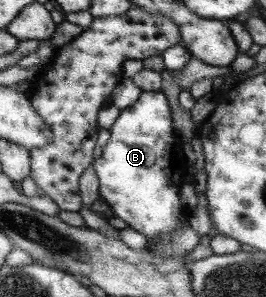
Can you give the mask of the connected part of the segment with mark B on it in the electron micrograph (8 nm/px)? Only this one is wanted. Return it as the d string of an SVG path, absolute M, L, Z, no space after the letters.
M141 92L136 102L119 112L109 128L109 135L111 137L101 149L101 155L91 163L98 180L99 200L110 207L112 216L124 220L147 241L172 241L172 232L183 225L183 214L188 213L179 202L179 188L192 171L181 152L183 143L173 129L166 97L162 92Z

